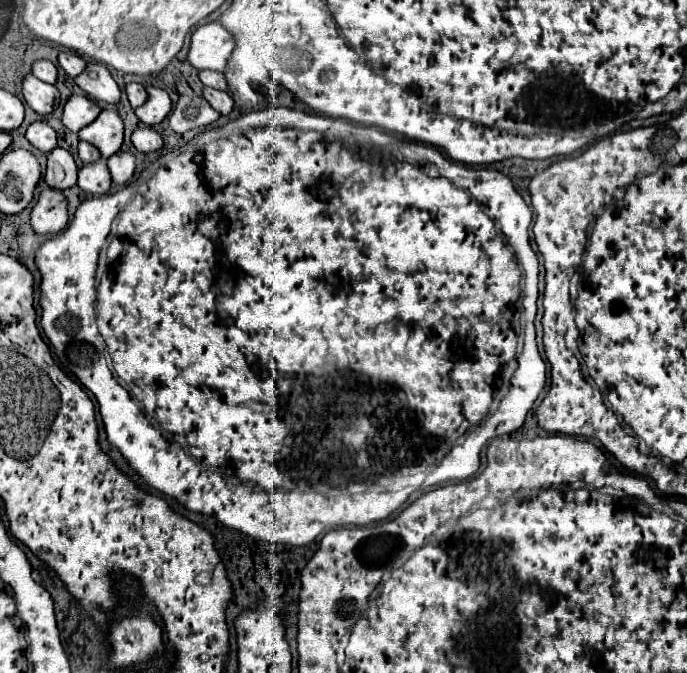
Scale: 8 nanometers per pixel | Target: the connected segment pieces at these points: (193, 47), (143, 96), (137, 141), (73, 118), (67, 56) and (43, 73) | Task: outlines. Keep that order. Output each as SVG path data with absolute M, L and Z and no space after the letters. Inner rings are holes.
M218 22L196 28L188 52L188 62L198 70L222 72L234 50L234 38Z
M136 82L126 84L126 94L128 94L128 100L130 100L132 108L138 108L138 106L142 106L148 100L146 88L142 84L136 84Z
M142 128L132 134L132 144L138 152L154 152L162 148L162 138L154 128Z
M72 94L64 106L62 122L68 130L78 132L84 126L88 126L92 120L96 120L98 114L100 114L100 106L94 100L90 100L88 96Z
M70 50L60 52L58 62L60 62L60 66L64 68L66 76L70 76L70 78L76 78L78 74L82 74L82 72L86 70L86 62L84 62L84 58L78 56L76 52L70 52Z
M38 60L32 64L32 74L36 74L36 78L40 78L42 82L48 84L56 84L56 66L48 60Z

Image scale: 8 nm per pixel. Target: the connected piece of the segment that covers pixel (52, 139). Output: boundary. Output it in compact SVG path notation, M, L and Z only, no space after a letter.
M32 122L26 130L26 138L34 148L38 148L44 154L56 148L56 132L46 122Z

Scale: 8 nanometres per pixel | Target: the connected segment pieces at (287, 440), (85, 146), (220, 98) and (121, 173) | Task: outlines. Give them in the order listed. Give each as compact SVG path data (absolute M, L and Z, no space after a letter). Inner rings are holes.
M270 105L270 106L268 106L268 107L267 107L267 108L265 108L265 109L264 109L264 110L260 110L260 111L253 111L253 112L250 112L250 113L247 113L247 114L244 114L244 115L242 115L242 118L238 118L238 120L236 120L236 122L230 122L230 124L226 124L226 126L222 126L222 128L216 128L216 130L210 130L210 132L202 132L202 134L201 134L201 133L200 133L200 134L199 134L199 135L197 135L197 136L196 136L196 137L195 137L195 140L192 140L192 142L190 142L190 144L188 144L188 146L185 146L185 147L182 147L182 148L180 148L180 149L177 149L177 150L174 150L174 151L172 151L172 152L171 152L171 153L169 153L169 154L167 154L167 155L165 155L165 156L162 156L162 157L161 157L161 158L159 158L159 159L158 159L158 160L157 160L157 161L156 161L156 162L154 162L154 163L152 163L152 164L151 164L151 165L150 165L150 166L149 166L149 167L147 167L147 168L146 168L146 169L145 169L145 170L144 170L144 171L143 171L143 172L142 172L142 173L141 173L141 174L140 174L140 176L139 176L139 178L138 178L138 180L137 180L137 181L136 181L136 184L130 184L130 186L126 186L126 188L124 188L124 190L120 190L120 192L114 192L114 194L106 194L106 196L98 196L98 198L90 198L90 200L86 200L86 202L82 202L82 204L80 204L80 206L78 206L78 210L76 210L76 216L74 216L74 220L72 220L72 224L70 224L70 226L68 226L68 228L66 228L66 230L64 230L64 232L60 232L60 234L58 234L58 236L52 236L52 238L50 238L50 240L48 240L48 242L44 242L44 244L42 244L42 246L40 246L40 248L38 248L38 252L36 252L36 266L38 266L38 270L40 270L40 274L42 274L42 284L40 284L40 294L42 294L42 296L40 296L40 304L42 304L42 320L40 320L40 326L42 326L42 330L44 330L44 334L46 334L46 336L48 336L48 340L50 340L50 344L52 344L52 346L54 346L54 352L56 352L56 356L58 356L58 360L60 360L60 362L62 362L62 366L64 366L64 368L66 368L66 370L70 370L70 372L72 372L72 374L74 374L74 376L76 376L76 378L78 378L78 380L80 380L80 382L82 382L82 384L84 384L84 386L86 386L86 388L88 388L88 390L90 390L90 392L92 392L92 394L94 394L94 396L96 396L96 400L98 400L98 406L100 406L100 414L102 414L102 420L104 420L104 428L106 428L106 434L108 434L108 440L110 440L110 442L112 442L112 444L114 444L114 446L116 446L116 448L118 448L118 450L120 450L120 452L122 452L122 454L124 454L124 458L126 458L126 460L128 460L128 464L130 464L130 466L132 466L132 468L134 468L134 470L136 470L136 472L138 472L138 474L140 474L140 476L142 476L142 478L144 478L144 480L146 480L146 482L148 482L148 484L150 484L150 486L152 486L152 488L156 488L156 490L160 490L160 492L162 492L162 494L166 494L166 496L172 496L172 498L176 498L176 500L178 500L178 502L182 502L182 504L184 504L184 508L188 508L188 510L192 510L192 512L200 512L200 514L206 514L206 516L214 516L214 518L216 518L216 520L220 520L220 522L222 522L222 524L224 524L224 526L228 526L228 528L234 528L234 530L238 530L238 532L242 532L242 534L248 534L248 536L252 536L252 538L255 538L255 539L258 539L258 540L261 540L261 541L266 541L266 542L276 542L276 544L290 544L290 546L306 546L306 544L310 544L310 542L312 542L312 540L314 540L314 538L316 538L316 536L318 536L318 534L322 534L322 532L326 532L326 530L332 530L332 528L338 528L338 526L363 526L363 527L364 527L364 526L374 526L374 524L382 524L382 522L388 522L388 520L391 520L391 519L392 519L392 518L394 518L394 517L396 517L396 516L397 516L397 515L398 515L398 513L400 513L400 512L401 512L401 511L402 511L402 510L404 510L404 508L407 508L407 507L408 507L408 506L409 506L409 505L410 505L410 504L411 504L411 503L412 503L412 502L413 502L413 501L414 501L414 500L416 500L416 499L418 499L418 498L419 498L419 497L420 497L420 496L421 496L421 495L422 495L422 494L424 494L424 493L425 493L425 492L427 492L427 491L428 491L428 490L432 490L432 489L434 489L434 488L439 488L439 487L440 487L440 486L437 486L437 487L431 487L431 489L427 489L427 488L424 488L424 487L423 487L423 486L436 486L436 484L444 484L444 485L442 485L442 486L446 486L446 482L448 482L448 484L457 484L457 482L460 482L460 480L466 480L466 478L470 478L470 476L472 476L472 474L474 474L474 472L476 472L476 470L478 470L478 466L480 466L480 468L479 468L479 470L478 470L478 472L477 472L477 473L476 473L476 474L478 474L478 473L480 473L480 472L482 472L482 471L483 471L483 470L484 470L484 468L486 468L486 464L487 464L487 460L486 460L486 462L481 462L481 463L480 463L480 452L482 452L482 448L484 448L484 444L486 444L486 442L488 442L488 440L492 440L492 438L496 438L496 436L502 436L502 434L510 434L510 432L514 432L514 430L518 430L518 428L520 428L520 426L522 426L522 424L526 424L526 421L525 421L525 423L524 423L524 420L526 420L526 414L528 414L528 410L530 410L530 408L532 408L532 404L534 404L534 402L535 402L535 400L536 400L536 398L538 398L538 394L540 394L540 392L542 392L542 391L543 391L543 389L544 389L544 387L545 387L545 385L546 385L546 365L545 365L545 362L544 362L544 360L542 360L542 356L540 356L540 352L539 352L539 350L538 350L538 346L536 346L536 334L534 334L534 316L536 316L536 302L538 302L538 274L540 274L540 264L538 264L538 256L536 256L536 254L534 254L534 250L532 250L532 246L530 246L530 238L528 238L528 226L530 226L530 222L532 222L532 212L530 212L530 208L528 208L528 204L526 204L526 202L524 202L524 198L522 198L522 196L520 196L520 194L518 194L518 192L516 192L516 190L514 190L514 186L512 186L512 182L510 182L510 178L508 178L508 176L504 176L504 174L500 174L500 172L492 172L492 170L476 170L476 168L468 168L468 166L462 166L462 164L458 164L458 162L452 162L452 160L450 160L450 158L444 158L444 154L440 154L440 150L436 150L436 148L432 148L432 146L424 146L424 144L416 144L416 142L408 142L408 140L402 140L402 138L394 138L394 136L390 136L390 134L384 134L384 132L378 132L378 130L374 130L374 128L364 128L364 126L356 126L356 124L352 124L352 122L350 122L350 124L348 124L348 122L344 122L344 120L334 120L334 118L328 118L328 116L320 116L320 114L308 114L308 112L304 112L304 111L301 111L301 110L296 110L296 109L290 109L290 108L286 108L286 107L277 107L277 108L276 108L276 107L274 107L274 106L271 106L271 105ZM118 214L120 214L120 224L118 224L118 234L116 234L116 236L114 236L114 238L112 238L112 240L110 240L110 246L108 246L108 268L106 268L106 274L104 274L104 278L100 278L100 284L98 284L98 300L96 300L96 268L98 268L98 256L100 256L100 250L102 250L102 246L104 246L104 242L106 242L106 238L108 238L108 234L110 234L110 226L112 226L112 220L114 220L114 218L116 218L116 216L118 216ZM196 274L208 274L208 276L206 276L206 278L204 278L204 276L200 276L200 278L198 278L198 280L200 280L200 282L198 282L198 290L196 290L196 286L192 286L192 278L196 278ZM518 300L520 300L520 302L522 302L522 306L524 306L524 310L526 310L526 318L528 318L528 326L526 326L526 329L525 329L525 330L524 330L524 331L523 331L523 333L524 333L524 341L523 341L523 345L522 345L522 347L521 347L521 348L520 348L520 349L519 349L519 350L520 350L520 352L518 352L518 347L517 347L517 351L516 351L516 338L518 338L518 326L520 326L520 324L518 324L518 322L514 322L514 314L516 314L516 302L518 302ZM200 302L204 302L204 306L208 306L208 310L204 310L204 318L198 318L198 316L196 316L196 320L194 320L194 322L192 322L192 324L186 324L186 326L184 326L184 314L188 314L188 318L192 318L192 314L200 314ZM196 334L202 334L202 336L206 336L206 338L202 338L202 342L196 342ZM104 342L106 342L106 348L108 348L108 356L110 356L110 360L112 360L112 366L114 366L114 370L116 370L116 374L118 374L118 378L122 378L122 380L124 380L124 382L126 382L126 384L128 384L128 388L130 388L130 390L124 390L124 388L122 388L122 386L120 386L120 384L118 384L118 380L116 380L116 378L114 378L114 374L112 374L112 370L110 370L110 364L108 364L108 360L106 360L106 358L102 358L102 354L104 354L104 350L100 350L100 348L104 348L104 346L102 346L102 344L104 344ZM368 402L370 402L370 406L372 406L372 408L368 408L368 410L366 410L366 412L364 412L364 414L362 414L362 408L364 408L364 406L368 406ZM324 430L342 430L342 432L340 432L340 436L338 436L338 438L336 438L336 440L324 440L324 438L322 438L322 432L324 432Z
M80 142L80 144L78 144L78 158L80 158L84 164L94 164L94 162L98 162L102 156L100 156L98 148L94 148L92 144Z
M204 88L204 98L208 100L208 104L220 112L222 116L228 116L234 108L234 102L232 98L228 96L228 92L222 92L222 90L214 90L214 88Z
M122 150L116 152L114 156L108 158L108 170L112 174L114 184L130 182L130 178L134 176L134 170L136 170L134 156L130 152L122 152Z

